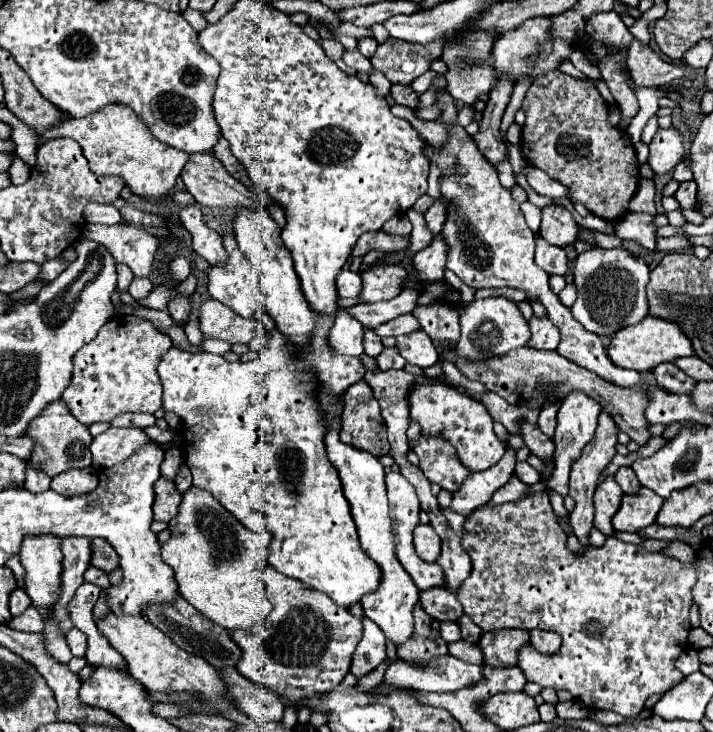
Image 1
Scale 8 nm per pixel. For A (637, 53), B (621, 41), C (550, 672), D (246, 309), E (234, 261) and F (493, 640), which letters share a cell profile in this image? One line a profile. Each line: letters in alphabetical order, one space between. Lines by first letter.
A
B
C
D E
F

